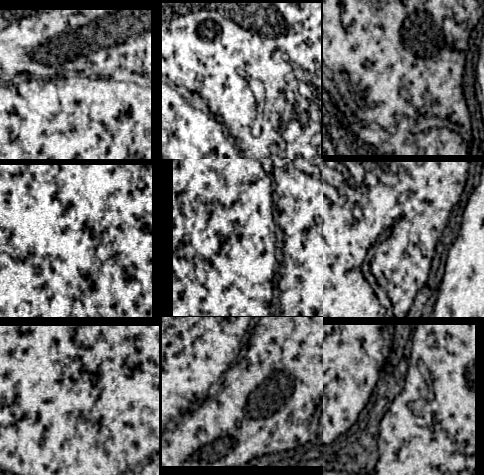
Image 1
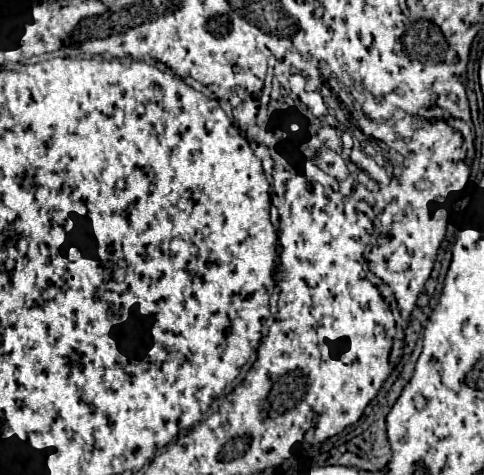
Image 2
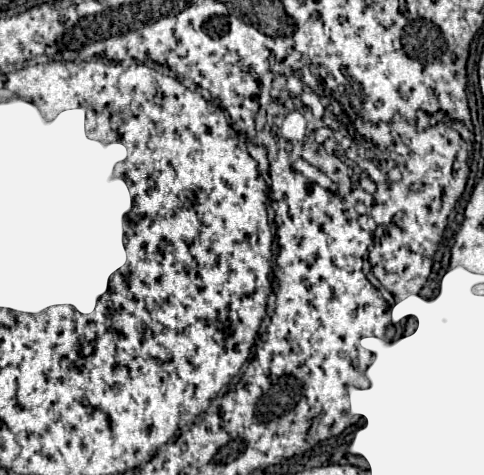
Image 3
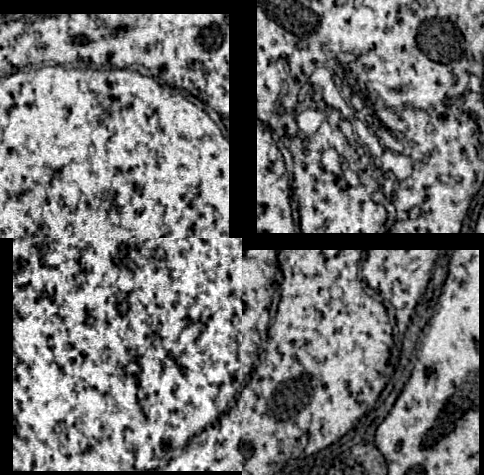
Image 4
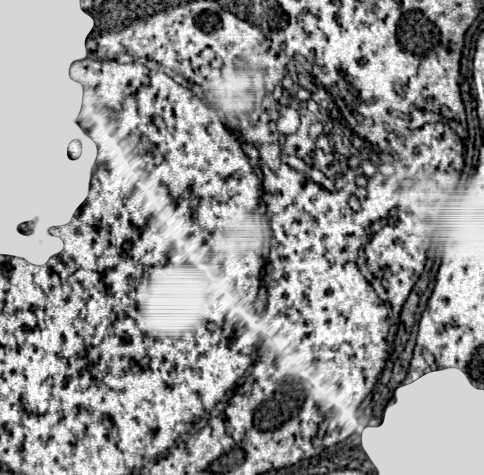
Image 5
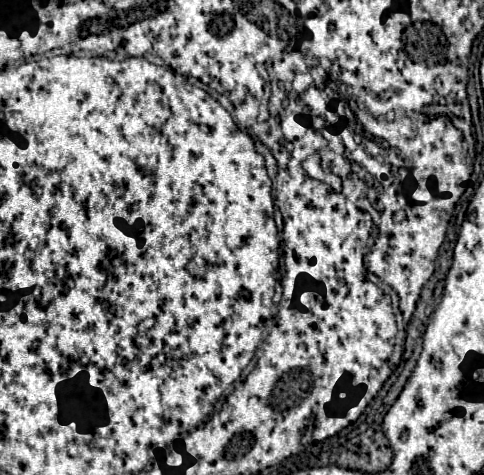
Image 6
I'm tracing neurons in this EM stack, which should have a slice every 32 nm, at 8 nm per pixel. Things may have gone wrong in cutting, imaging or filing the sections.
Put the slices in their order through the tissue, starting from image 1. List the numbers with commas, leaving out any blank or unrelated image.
1, 5, 3, 2, 6, 4

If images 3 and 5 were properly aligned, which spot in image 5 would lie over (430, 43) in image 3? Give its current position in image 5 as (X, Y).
(425, 37)

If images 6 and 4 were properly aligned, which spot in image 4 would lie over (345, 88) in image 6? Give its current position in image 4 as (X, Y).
(360, 83)

